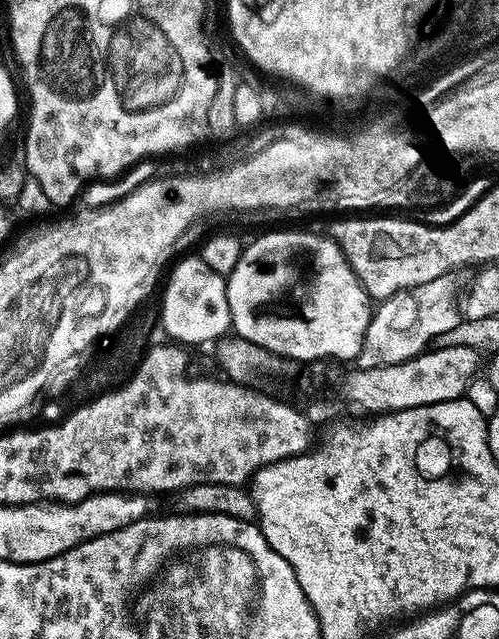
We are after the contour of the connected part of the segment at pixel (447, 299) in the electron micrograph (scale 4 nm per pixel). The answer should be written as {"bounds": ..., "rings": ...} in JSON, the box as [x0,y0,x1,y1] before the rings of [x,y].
{"bounds":[354,280,462,368],"rings":[[[433,280],[418,287],[405,289],[387,297],[371,314],[364,343],[354,360],[355,368],[394,366],[425,352],[440,335],[452,331],[462,320],[461,312],[454,311],[453,287],[450,280]]]}

